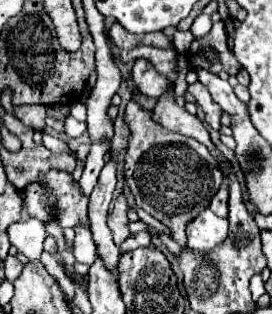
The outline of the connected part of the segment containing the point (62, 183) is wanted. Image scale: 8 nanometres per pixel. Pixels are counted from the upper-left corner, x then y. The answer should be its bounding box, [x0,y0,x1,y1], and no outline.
[23,169,89,229]

